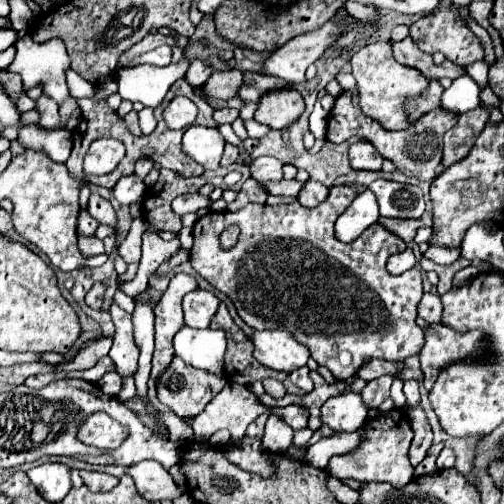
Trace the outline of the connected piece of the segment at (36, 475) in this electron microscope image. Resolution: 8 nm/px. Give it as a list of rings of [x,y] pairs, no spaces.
[[[43,463],[27,473],[31,483],[43,491],[41,495],[51,503],[61,501],[71,489],[71,467],[65,463]]]

